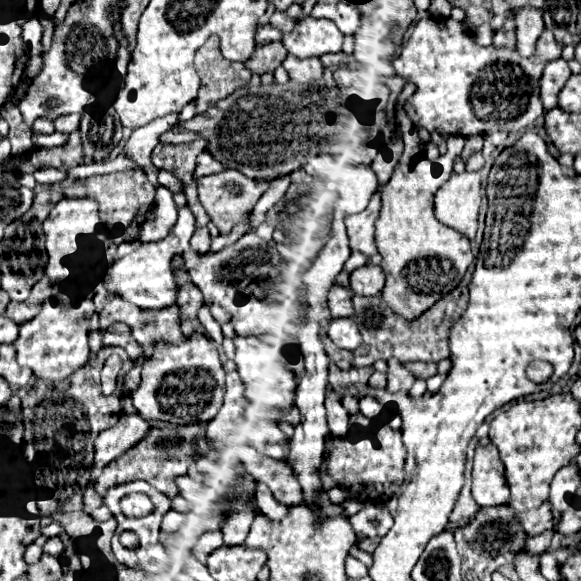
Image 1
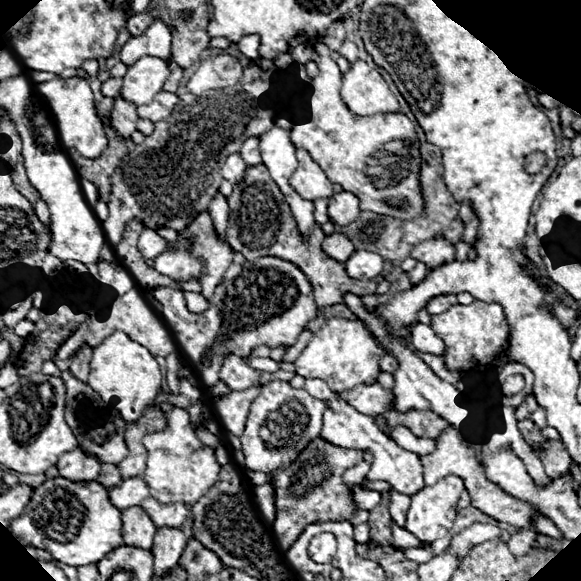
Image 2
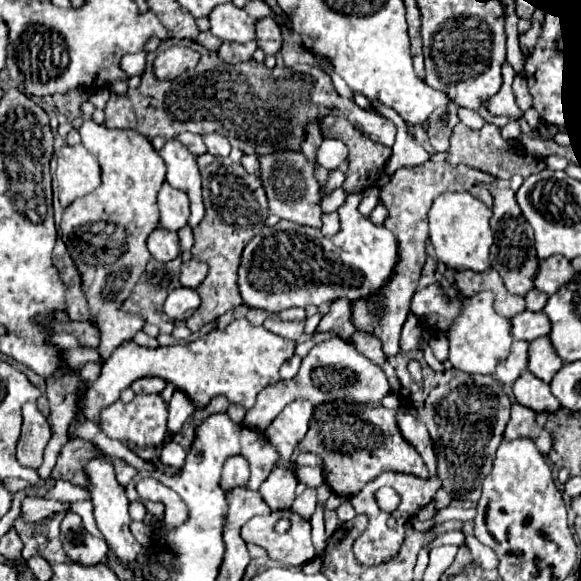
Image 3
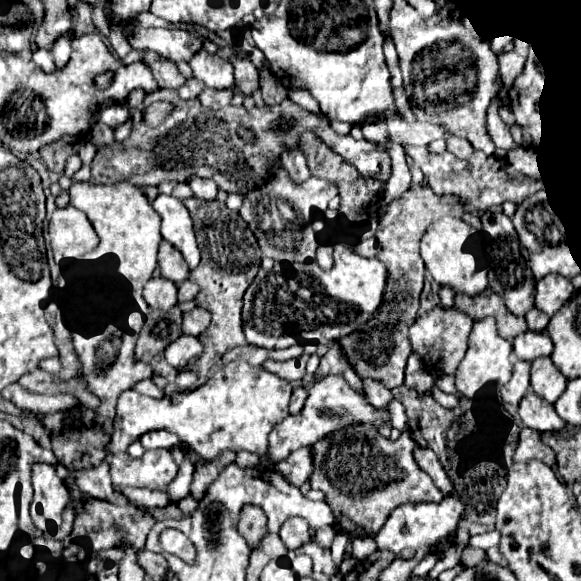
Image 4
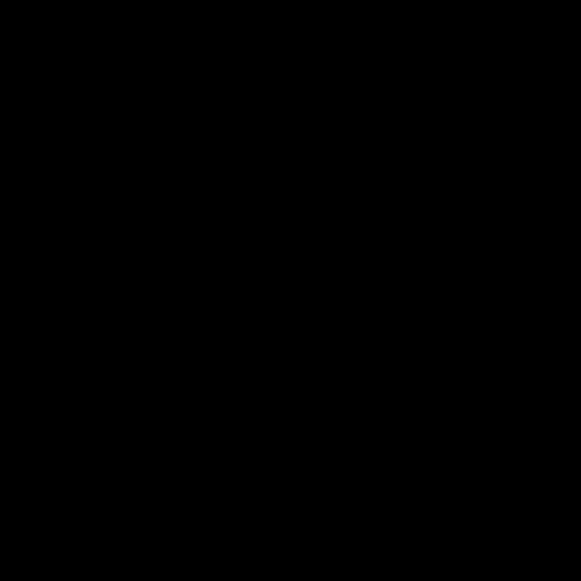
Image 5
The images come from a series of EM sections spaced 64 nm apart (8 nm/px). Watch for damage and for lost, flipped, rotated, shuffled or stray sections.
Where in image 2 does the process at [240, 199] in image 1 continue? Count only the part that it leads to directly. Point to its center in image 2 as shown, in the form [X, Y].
[180, 264]

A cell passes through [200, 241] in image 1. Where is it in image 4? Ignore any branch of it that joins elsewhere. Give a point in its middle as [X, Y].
[324, 257]

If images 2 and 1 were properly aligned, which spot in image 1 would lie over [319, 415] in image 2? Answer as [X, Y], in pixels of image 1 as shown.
[220, 403]

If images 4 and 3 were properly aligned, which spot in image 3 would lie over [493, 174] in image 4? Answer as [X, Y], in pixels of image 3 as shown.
[505, 149]

